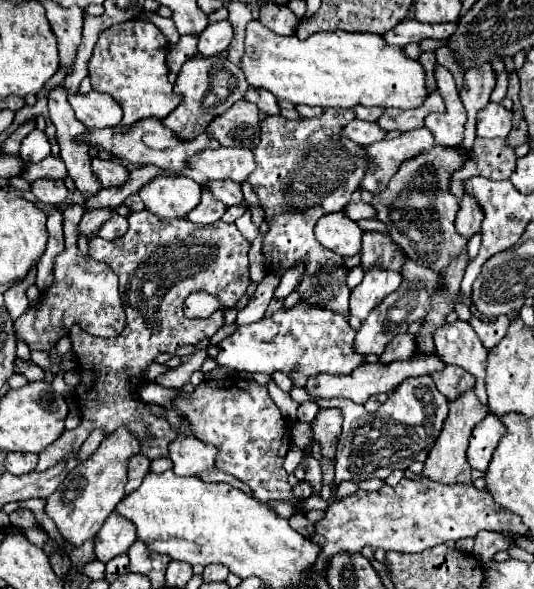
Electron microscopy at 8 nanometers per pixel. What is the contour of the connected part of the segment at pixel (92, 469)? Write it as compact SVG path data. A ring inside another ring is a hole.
M126 426L114 430L102 440L98 450L88 460L80 462L80 466L76 466L76 470L72 470L72 474L68 474L68 478L64 478L56 492L46 500L46 514L56 522L56 528L70 546L82 546L88 538L94 538L108 514L112 514L116 504L126 496L124 486L128 480L128 460L136 454L140 454L138 436L134 436Z

